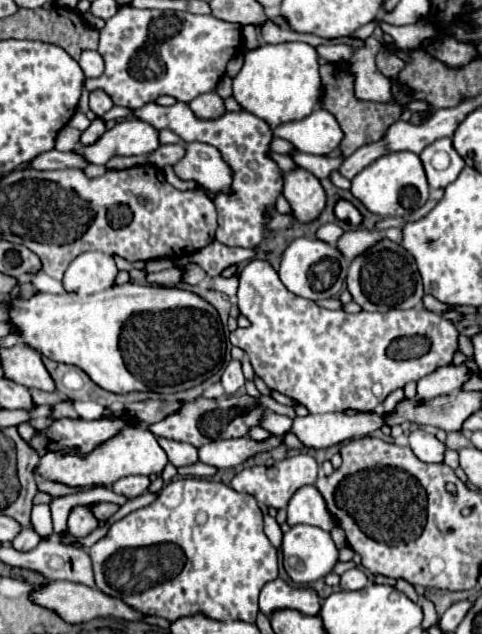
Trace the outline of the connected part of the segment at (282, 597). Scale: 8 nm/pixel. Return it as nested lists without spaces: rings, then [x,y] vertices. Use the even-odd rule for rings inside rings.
[[[273,579],[261,589],[259,609],[265,615],[271,615],[277,609],[297,609],[305,615],[317,615],[321,609],[321,599],[313,589],[289,587],[281,579]]]

